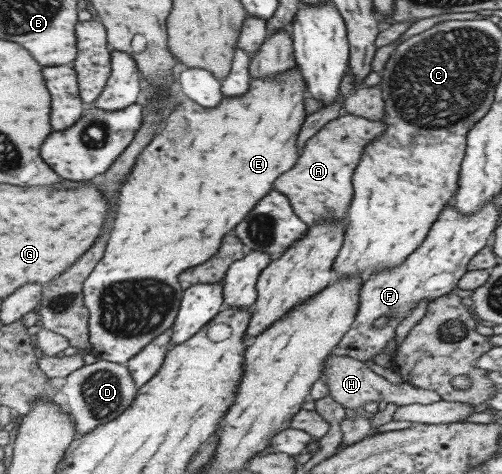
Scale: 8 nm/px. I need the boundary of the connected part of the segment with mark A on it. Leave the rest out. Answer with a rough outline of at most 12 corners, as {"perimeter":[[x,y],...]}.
{"perimeter":[[341,114],[273,188],[308,227],[345,220],[385,123]]}

